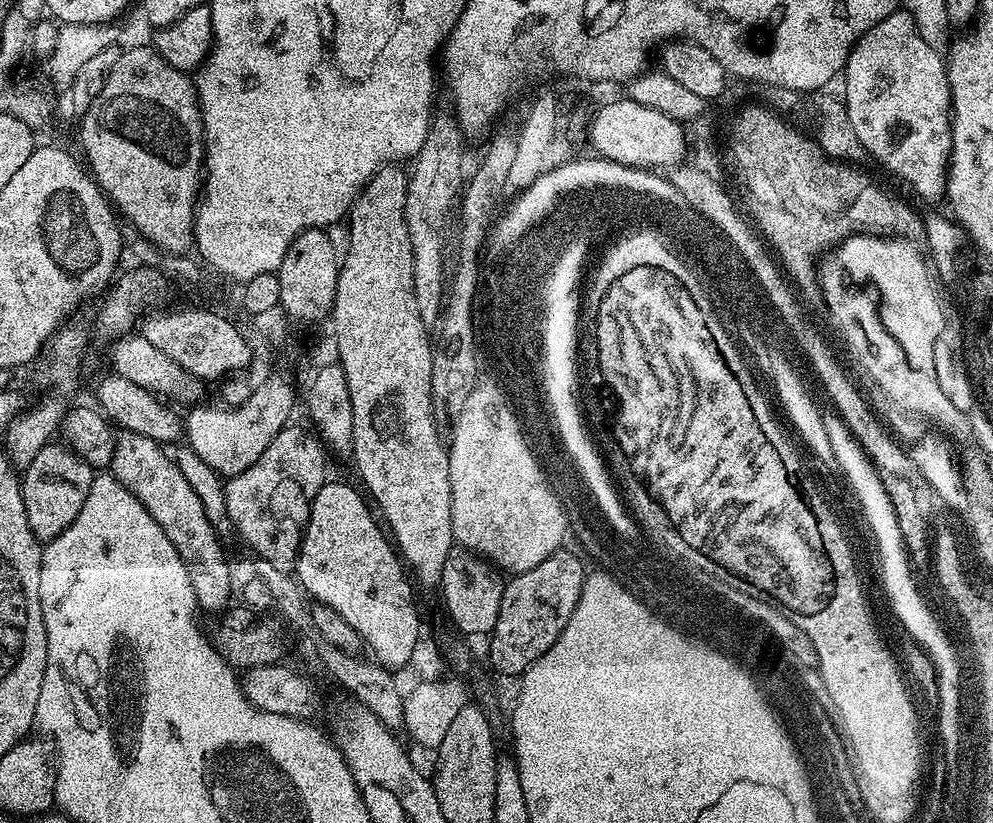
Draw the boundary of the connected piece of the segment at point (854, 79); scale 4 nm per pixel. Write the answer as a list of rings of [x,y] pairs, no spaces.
[[[897,10],[882,18],[878,26],[871,28],[853,46],[842,73],[842,99],[850,114],[850,126],[854,126],[854,134],[858,134],[858,142],[862,142],[865,153],[873,156],[886,171],[905,180],[924,200],[936,200],[945,195],[949,156],[952,155],[951,86],[945,57],[940,55],[922,38],[912,15],[907,10]]]

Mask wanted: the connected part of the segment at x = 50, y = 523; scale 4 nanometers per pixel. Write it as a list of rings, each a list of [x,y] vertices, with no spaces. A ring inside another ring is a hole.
[[[50,443],[38,450],[38,454],[34,454],[34,462],[23,469],[20,493],[26,506],[30,530],[37,540],[52,540],[62,534],[62,530],[66,530],[66,526],[70,526],[74,518],[78,518],[78,510],[82,510],[86,494],[90,494],[93,479],[94,469],[63,443]]]

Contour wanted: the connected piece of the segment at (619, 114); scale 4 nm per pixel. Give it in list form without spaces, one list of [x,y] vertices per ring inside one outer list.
[[[627,98],[612,100],[609,104],[604,104],[600,109],[595,109],[591,117],[591,123],[586,131],[587,139],[592,139],[592,148],[597,157],[605,160],[613,160],[619,164],[624,164],[628,168],[665,170],[671,169],[673,165],[679,165],[685,158],[684,151],[689,151],[690,144],[686,139],[686,128],[683,123],[666,114],[662,110],[650,110],[650,106],[638,106],[638,102]]]

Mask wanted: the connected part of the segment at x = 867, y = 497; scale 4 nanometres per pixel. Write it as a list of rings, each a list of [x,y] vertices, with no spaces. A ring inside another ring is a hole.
[[[829,406],[828,409],[825,407],[821,411],[821,418],[843,479],[853,496],[856,496],[860,503],[865,522],[869,524],[870,530],[874,532],[874,536],[877,538],[878,548],[884,548],[884,560],[888,560],[888,584],[893,590],[902,590],[902,584],[908,584],[913,580],[913,578],[904,576],[904,565],[910,561],[903,536],[899,532],[898,518],[895,517],[894,506],[886,494],[884,484],[880,479],[880,473],[845,424],[845,417],[835,407]]]

